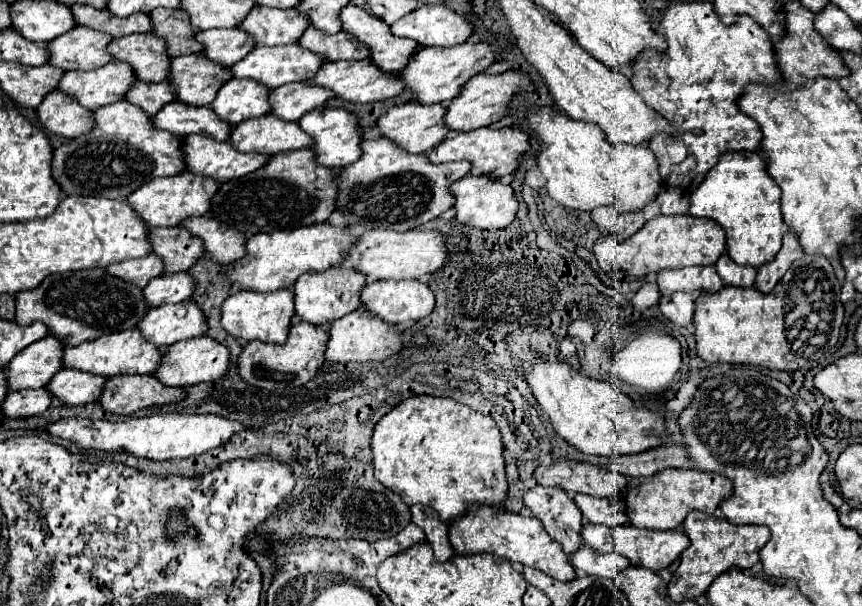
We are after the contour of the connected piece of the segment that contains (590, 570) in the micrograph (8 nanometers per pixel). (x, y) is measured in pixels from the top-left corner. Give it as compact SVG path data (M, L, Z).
M582 544L576 550L576 554L570 556L570 562L584 574L604 576L604 578L616 578L622 570L630 566L630 562L626 562L626 558L622 558L620 554L600 554L588 548L586 544Z

